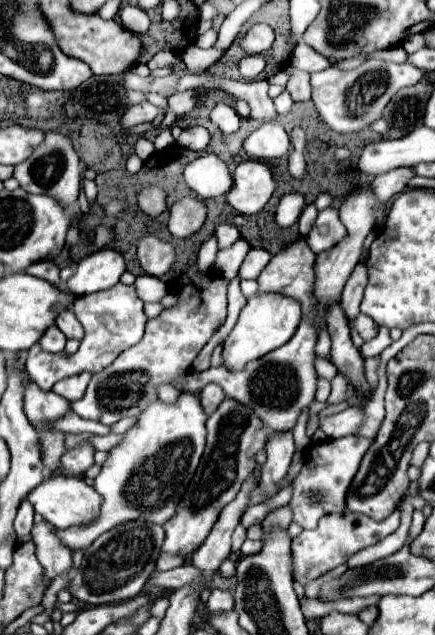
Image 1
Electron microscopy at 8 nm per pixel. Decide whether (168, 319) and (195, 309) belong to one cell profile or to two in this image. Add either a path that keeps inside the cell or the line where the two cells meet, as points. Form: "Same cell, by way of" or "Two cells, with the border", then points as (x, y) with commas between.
Same cell, by way of (183, 313)

